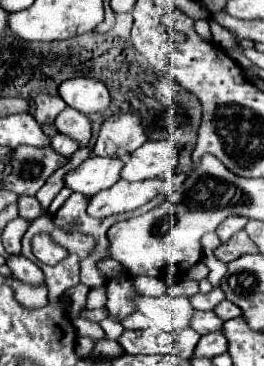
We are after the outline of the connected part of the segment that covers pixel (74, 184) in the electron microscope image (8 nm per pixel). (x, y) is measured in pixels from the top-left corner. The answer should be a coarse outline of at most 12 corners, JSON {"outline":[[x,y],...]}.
{"outline":[[88,157],[64,175],[64,187],[86,197],[112,187],[124,161]]}

